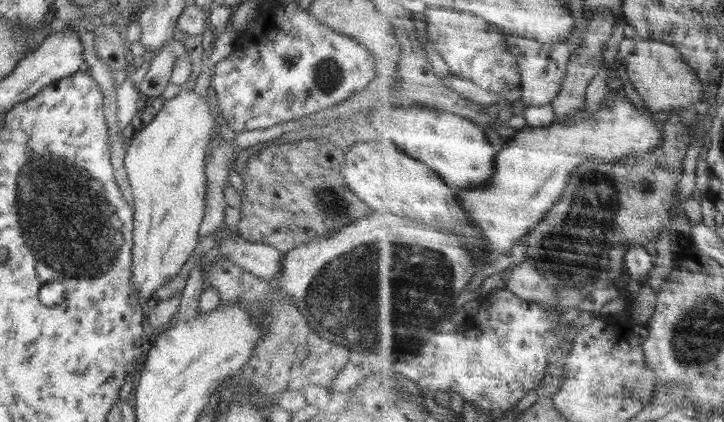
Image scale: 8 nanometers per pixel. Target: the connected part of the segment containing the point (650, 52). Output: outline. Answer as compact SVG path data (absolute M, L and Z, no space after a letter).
M641 39L636 54L627 59L627 72L631 83L650 110L663 112L702 104L706 87L697 72L686 63L684 55L673 45L658 40Z

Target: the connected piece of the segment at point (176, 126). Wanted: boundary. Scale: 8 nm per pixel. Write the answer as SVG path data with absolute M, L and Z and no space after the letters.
M185 85L172 100L163 100L160 111L141 131L127 139L125 146L125 170L134 197L133 249L131 286L138 299L150 299L154 292L174 279L182 270L188 256L196 250L200 241L199 226L206 208L206 162L210 146L219 137L216 119L210 113L208 99L212 93L201 97Z

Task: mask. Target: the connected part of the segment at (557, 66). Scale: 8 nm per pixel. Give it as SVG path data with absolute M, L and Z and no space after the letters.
M513 36L510 48L516 53L518 65L524 78L524 97L522 101L528 107L546 106L554 103L563 90L566 75L569 74L570 62L573 59L572 45L566 40L562 44L542 44L538 40Z

